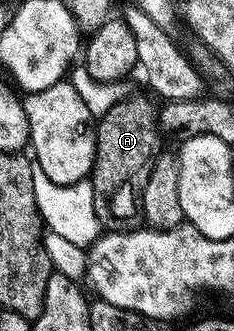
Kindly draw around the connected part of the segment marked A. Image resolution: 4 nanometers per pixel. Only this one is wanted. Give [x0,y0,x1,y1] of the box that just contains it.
[90,94,161,232]

